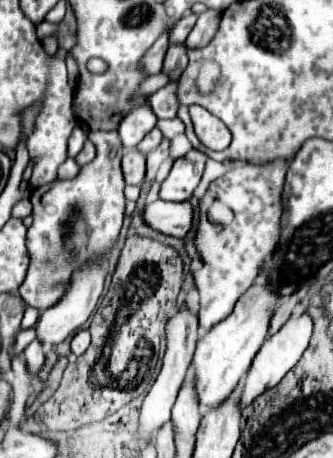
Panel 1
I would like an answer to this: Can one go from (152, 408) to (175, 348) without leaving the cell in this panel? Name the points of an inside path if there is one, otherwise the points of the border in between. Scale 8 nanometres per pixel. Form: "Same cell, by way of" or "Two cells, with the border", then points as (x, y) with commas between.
Same cell, by way of (164, 387)

